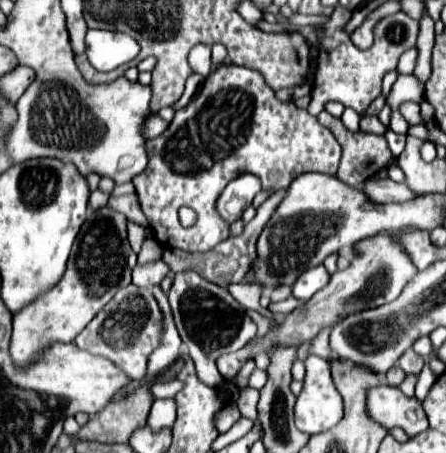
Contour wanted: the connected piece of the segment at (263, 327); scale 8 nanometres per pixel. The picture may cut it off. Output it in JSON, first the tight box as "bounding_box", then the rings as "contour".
{"bounding_box":[247,310,271,338],"contour":[[[254,310],[247,311],[247,314],[253,319],[253,321],[258,326],[256,337],[257,338],[264,337],[270,329],[270,326],[271,326],[270,319],[265,316],[262,316],[260,313]]]}

